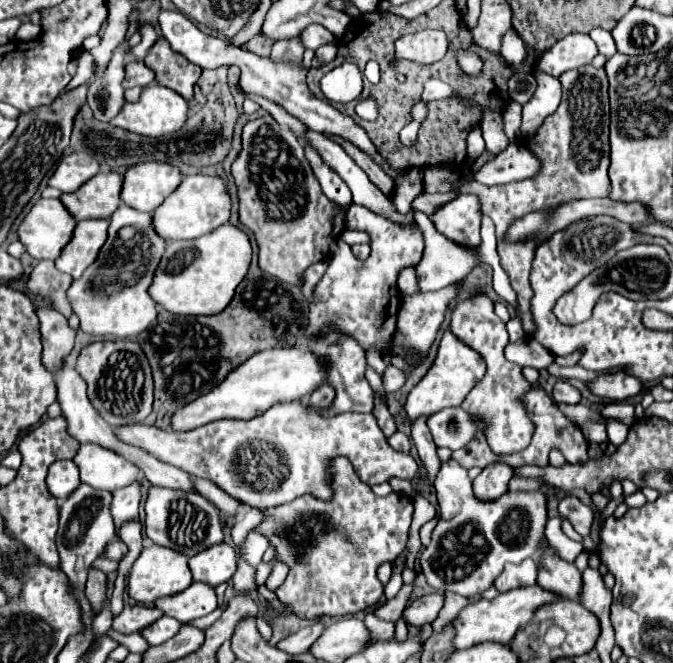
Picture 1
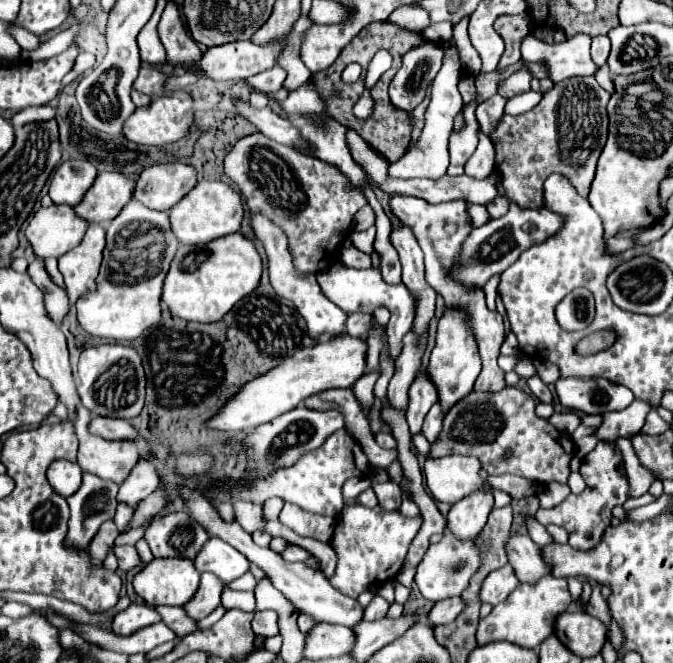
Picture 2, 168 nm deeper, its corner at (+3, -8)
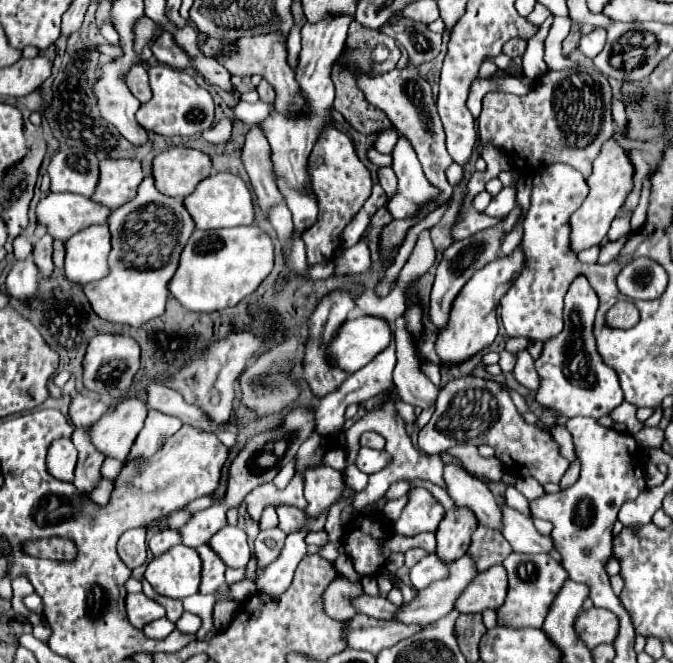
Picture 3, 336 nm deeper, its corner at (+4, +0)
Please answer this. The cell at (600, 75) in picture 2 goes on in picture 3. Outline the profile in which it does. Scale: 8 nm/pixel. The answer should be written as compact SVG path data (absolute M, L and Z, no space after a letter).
M613 98L612 115L614 121L617 123L618 131L622 135L627 136L628 131L626 125L628 122L628 118L625 112L625 106L617 98Z

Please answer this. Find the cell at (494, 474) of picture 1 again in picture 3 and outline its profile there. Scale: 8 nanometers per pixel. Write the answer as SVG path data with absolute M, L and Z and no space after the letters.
M457 507L447 511L443 523L437 531L437 549L435 553L443 563L453 563L463 557L471 545L471 535L477 527L477 519L471 511Z

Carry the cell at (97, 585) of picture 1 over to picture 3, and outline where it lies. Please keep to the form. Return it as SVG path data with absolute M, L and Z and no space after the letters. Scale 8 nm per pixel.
M101 477L101 481L99 481L99 485L91 491L91 499L99 505L99 503L107 503L107 499L109 499L109 495L111 495L111 487L113 487L113 483L107 479L107 477Z

